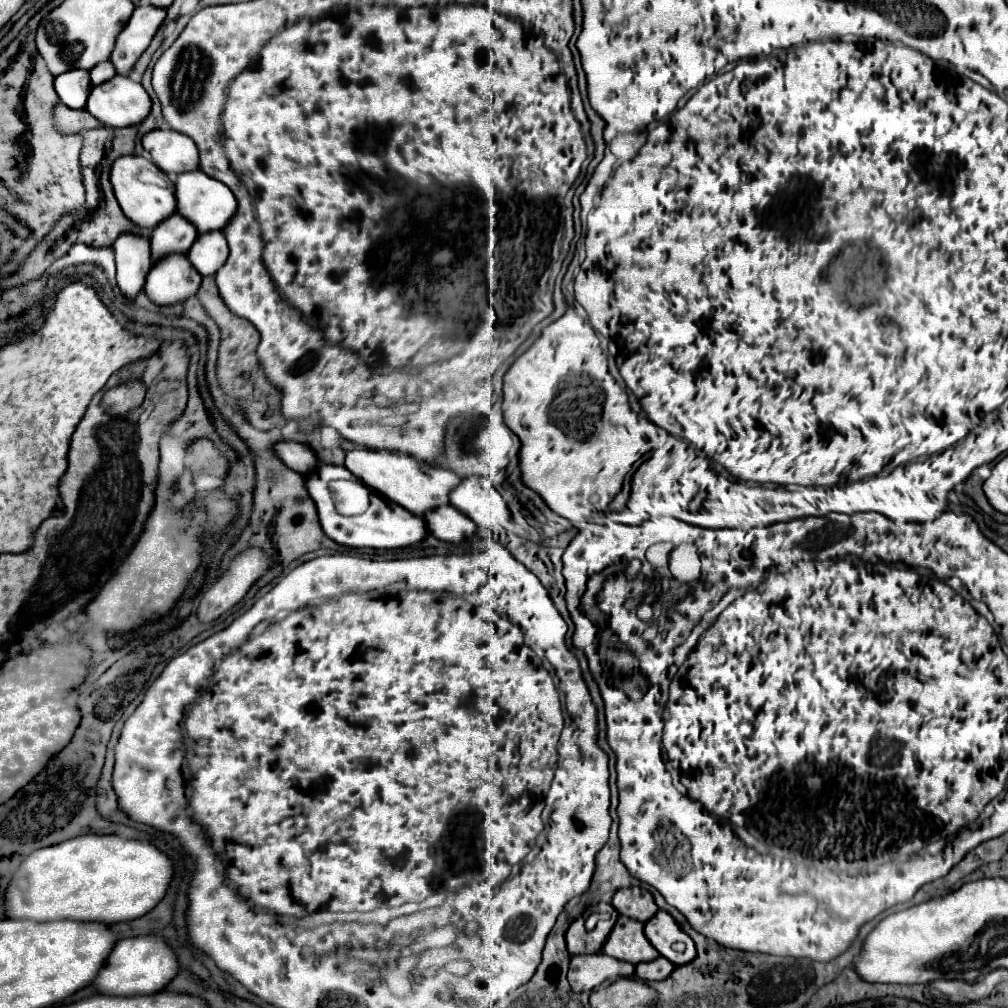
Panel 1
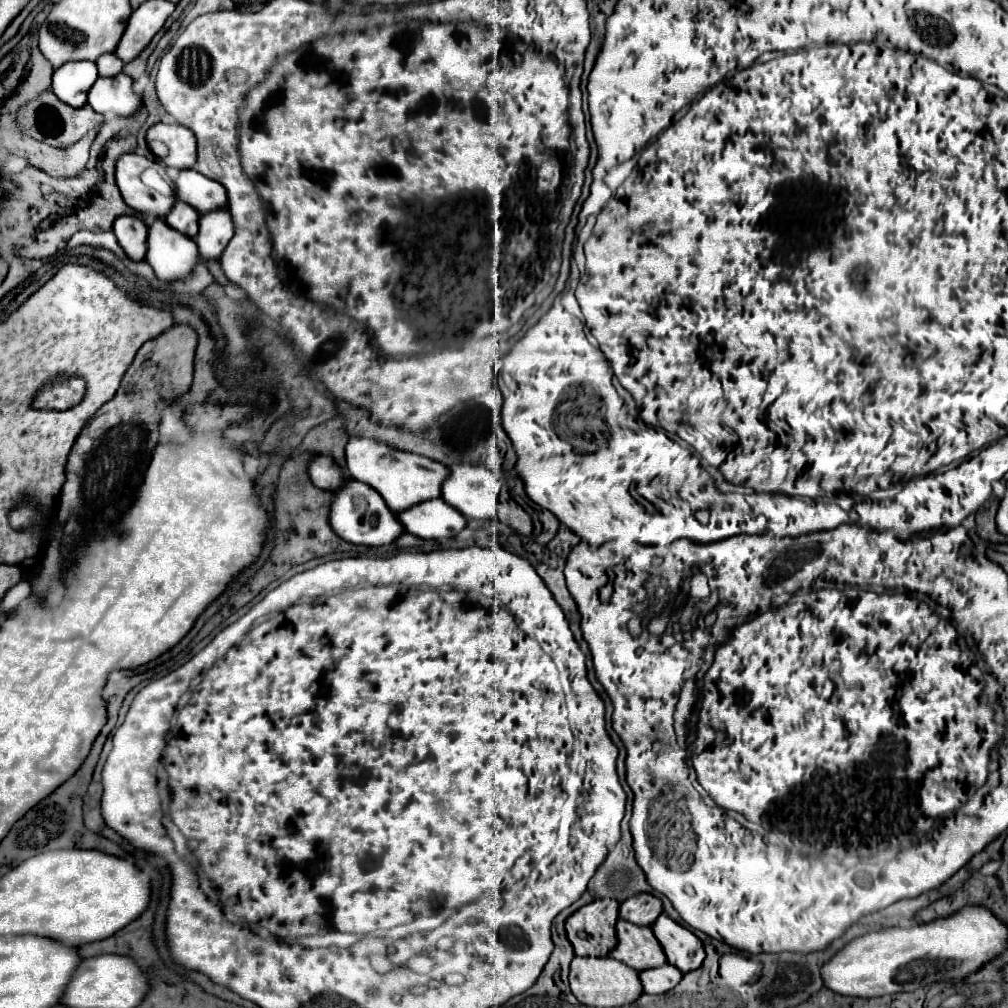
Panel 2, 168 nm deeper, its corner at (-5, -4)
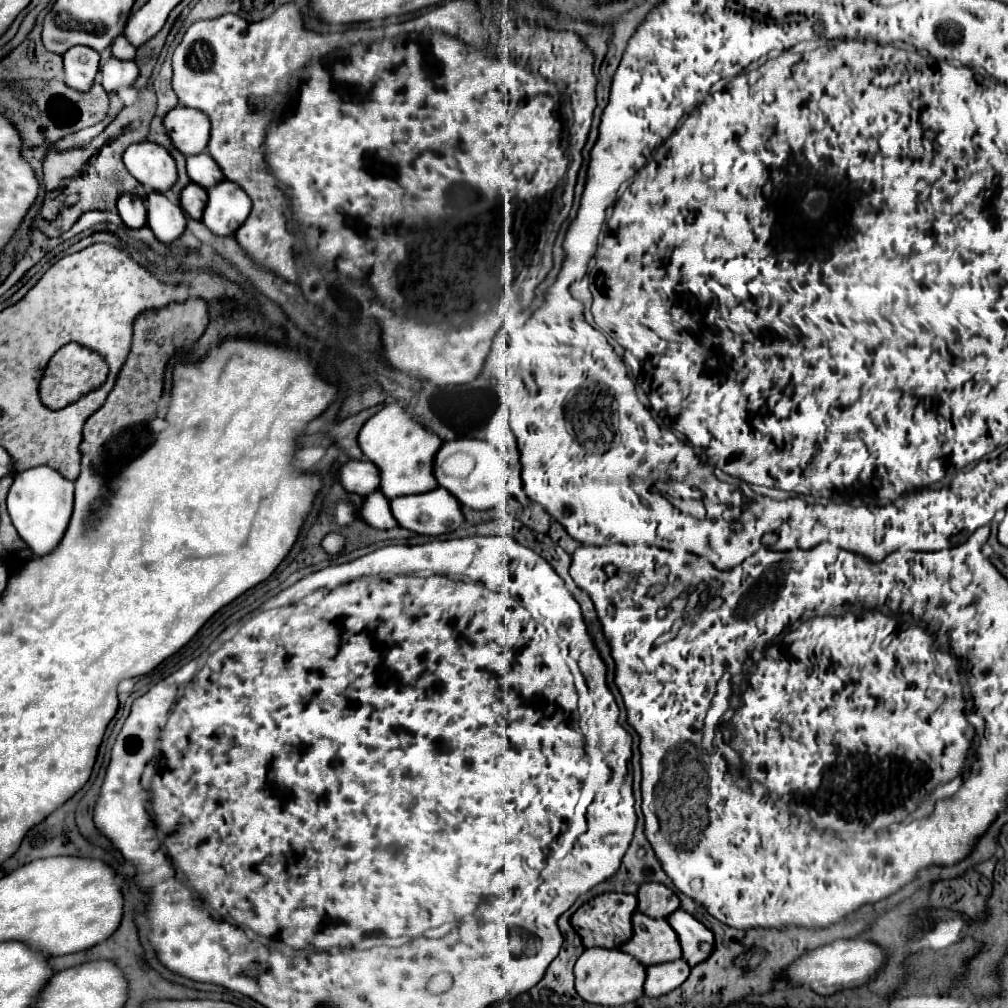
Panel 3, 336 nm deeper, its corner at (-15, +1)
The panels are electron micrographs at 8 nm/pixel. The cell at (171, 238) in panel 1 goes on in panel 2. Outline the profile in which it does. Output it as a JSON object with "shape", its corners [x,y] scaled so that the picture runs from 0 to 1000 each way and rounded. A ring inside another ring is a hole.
{"shape":[[[174,200],[172,208],[164,214],[164,220],[172,228],[176,228],[176,230],[180,230],[180,232],[184,232],[188,236],[193,236],[195,234],[195,228],[197,228],[197,212],[195,212],[195,208],[191,208],[184,200]]]}

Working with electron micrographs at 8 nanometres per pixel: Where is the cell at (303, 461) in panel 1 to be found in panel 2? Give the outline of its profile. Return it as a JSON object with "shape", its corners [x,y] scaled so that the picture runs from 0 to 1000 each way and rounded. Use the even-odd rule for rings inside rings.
{"shape":[[[309,452],[305,466],[307,466],[309,478],[318,486],[330,488],[338,484],[342,478],[338,464],[326,452]]]}

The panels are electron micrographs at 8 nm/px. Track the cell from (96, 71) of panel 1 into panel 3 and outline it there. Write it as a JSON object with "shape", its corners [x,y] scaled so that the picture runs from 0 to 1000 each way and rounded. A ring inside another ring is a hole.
{"shape":[[[118,35],[118,37],[112,41],[112,57],[122,59],[122,61],[132,59],[132,57],[134,57],[134,47],[132,47],[122,35]]]}

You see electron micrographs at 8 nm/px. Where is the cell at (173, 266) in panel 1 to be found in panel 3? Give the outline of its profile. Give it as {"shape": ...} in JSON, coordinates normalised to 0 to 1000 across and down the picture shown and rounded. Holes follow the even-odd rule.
{"shape":[[[162,191],[146,193],[146,223],[162,241],[174,239],[184,229],[182,207]]]}

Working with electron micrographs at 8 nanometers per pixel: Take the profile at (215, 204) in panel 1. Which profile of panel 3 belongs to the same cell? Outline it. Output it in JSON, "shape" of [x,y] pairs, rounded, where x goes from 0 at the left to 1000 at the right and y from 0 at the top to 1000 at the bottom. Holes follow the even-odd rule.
{"shape":[[[205,150],[186,156],[186,172],[191,182],[195,182],[203,188],[207,188],[209,184],[223,178],[217,164],[213,164],[213,158]]]}

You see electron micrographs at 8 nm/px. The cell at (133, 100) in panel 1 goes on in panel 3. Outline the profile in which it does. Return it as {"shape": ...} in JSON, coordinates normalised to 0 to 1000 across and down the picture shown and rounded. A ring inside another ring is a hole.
{"shape":[[[108,59],[100,66],[100,84],[106,92],[116,90],[116,86],[128,86],[134,82],[138,74],[138,68],[134,61],[120,61],[120,59]]]}

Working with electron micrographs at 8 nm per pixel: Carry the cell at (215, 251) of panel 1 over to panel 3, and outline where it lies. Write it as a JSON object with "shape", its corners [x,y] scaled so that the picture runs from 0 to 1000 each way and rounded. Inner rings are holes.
{"shape":[[[217,180],[209,188],[205,188],[205,203],[199,219],[213,233],[231,233],[237,223],[245,217],[249,209],[249,197],[245,191],[231,180]]]}

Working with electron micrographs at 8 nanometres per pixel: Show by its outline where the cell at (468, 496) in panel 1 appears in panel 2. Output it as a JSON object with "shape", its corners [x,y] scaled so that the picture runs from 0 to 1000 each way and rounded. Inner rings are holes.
{"shape":[[[453,460],[445,464],[447,470],[439,478],[438,494],[453,504],[461,514],[487,516],[491,514],[493,492],[497,478],[491,468],[481,462]]]}

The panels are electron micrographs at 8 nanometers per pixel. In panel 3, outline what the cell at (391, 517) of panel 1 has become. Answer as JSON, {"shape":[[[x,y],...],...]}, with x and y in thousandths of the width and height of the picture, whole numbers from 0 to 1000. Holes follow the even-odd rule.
{"shape":[[[372,487],[362,495],[360,505],[356,507],[356,511],[362,519],[366,519],[372,525],[390,525],[390,523],[394,523],[394,517],[388,509],[386,497],[380,493],[378,487]]]}

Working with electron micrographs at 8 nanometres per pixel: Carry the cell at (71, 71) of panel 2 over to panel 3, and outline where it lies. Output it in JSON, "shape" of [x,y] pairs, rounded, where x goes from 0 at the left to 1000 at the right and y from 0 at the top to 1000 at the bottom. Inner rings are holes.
{"shape":[[[70,47],[63,53],[64,82],[72,88],[86,90],[94,82],[98,70],[98,53],[90,47]]]}

